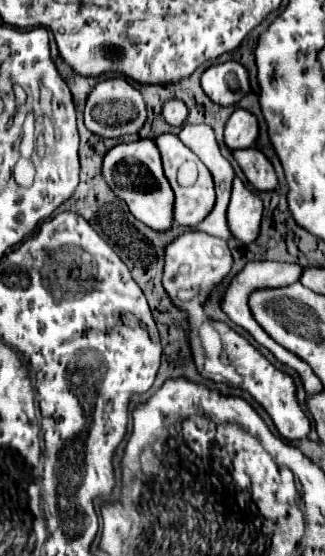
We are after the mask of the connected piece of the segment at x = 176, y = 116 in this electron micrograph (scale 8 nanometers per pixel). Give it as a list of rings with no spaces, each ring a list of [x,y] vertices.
[[[168,100],[162,108],[162,116],[170,126],[182,126],[188,116],[188,108],[180,100]]]

